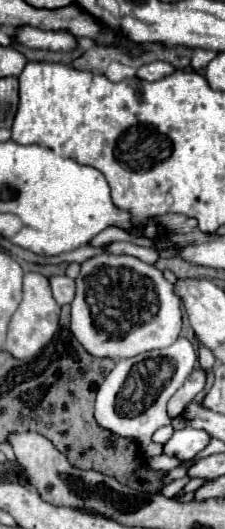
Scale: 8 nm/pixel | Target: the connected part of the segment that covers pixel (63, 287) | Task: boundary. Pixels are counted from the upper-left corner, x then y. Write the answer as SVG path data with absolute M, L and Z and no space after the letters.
M56 275L56 277L50 277L50 287L52 287L54 299L60 305L72 303L72 299L74 299L74 279L70 279L66 275L62 275L62 277Z

